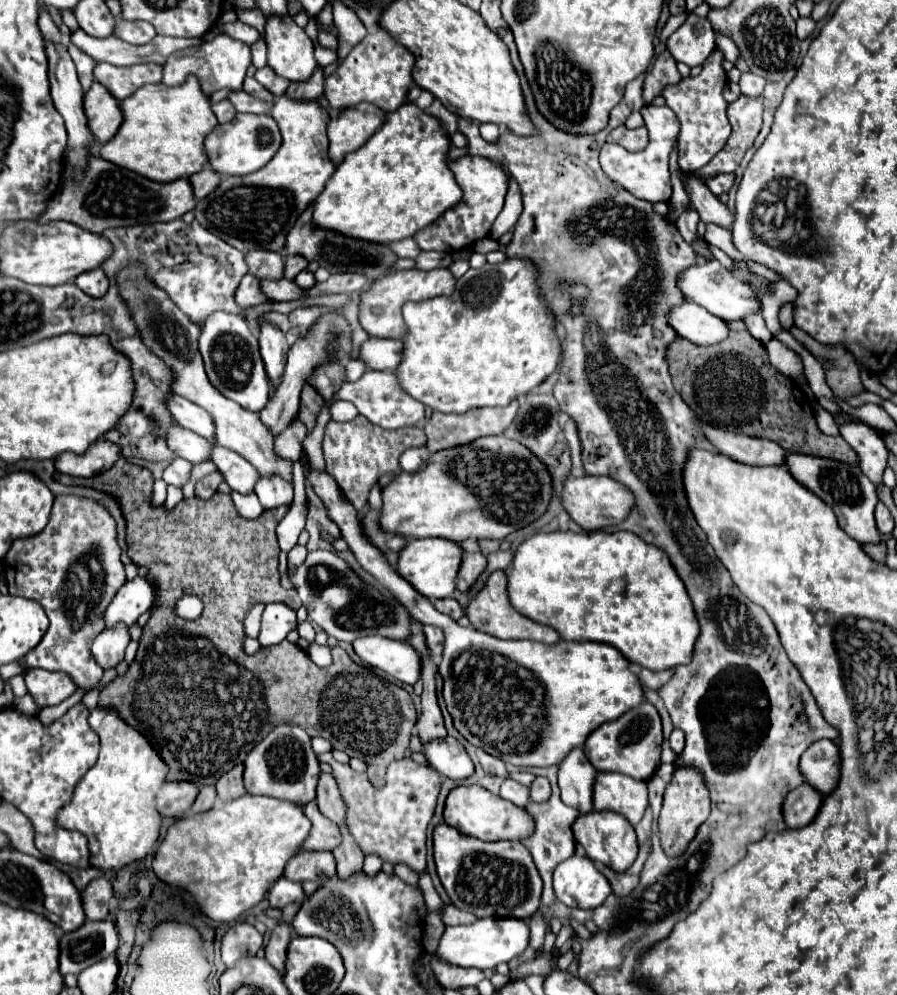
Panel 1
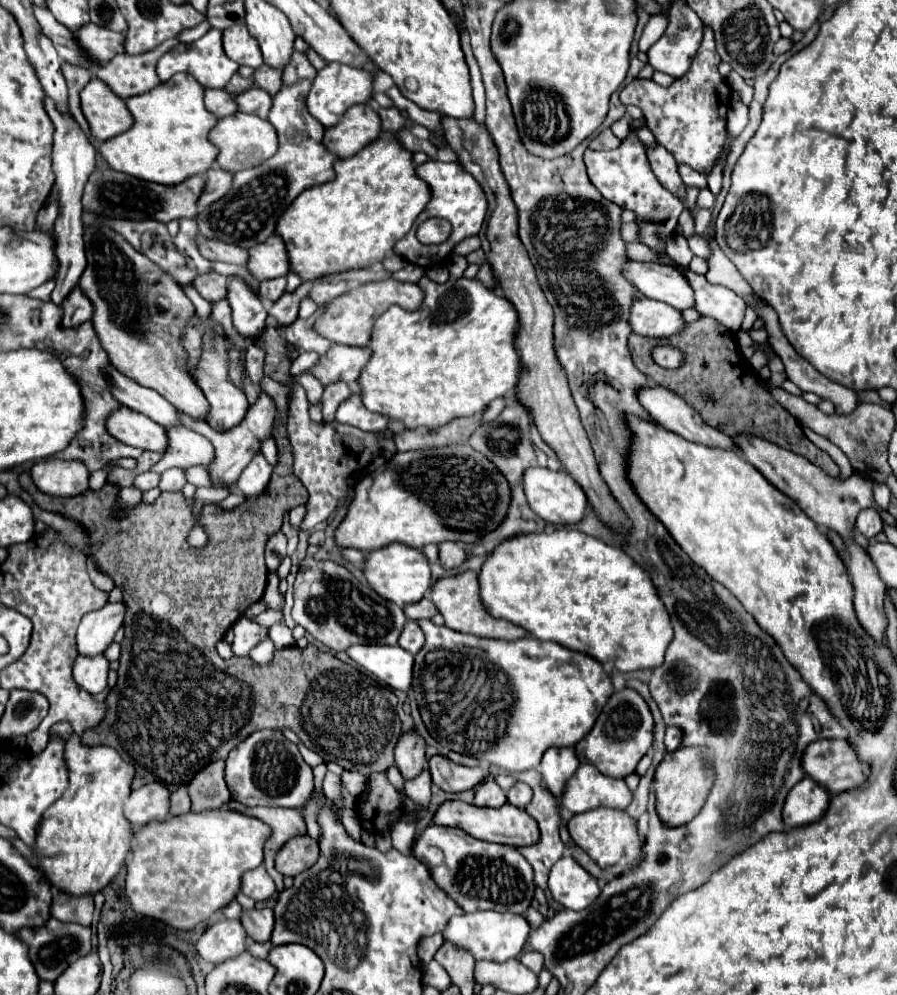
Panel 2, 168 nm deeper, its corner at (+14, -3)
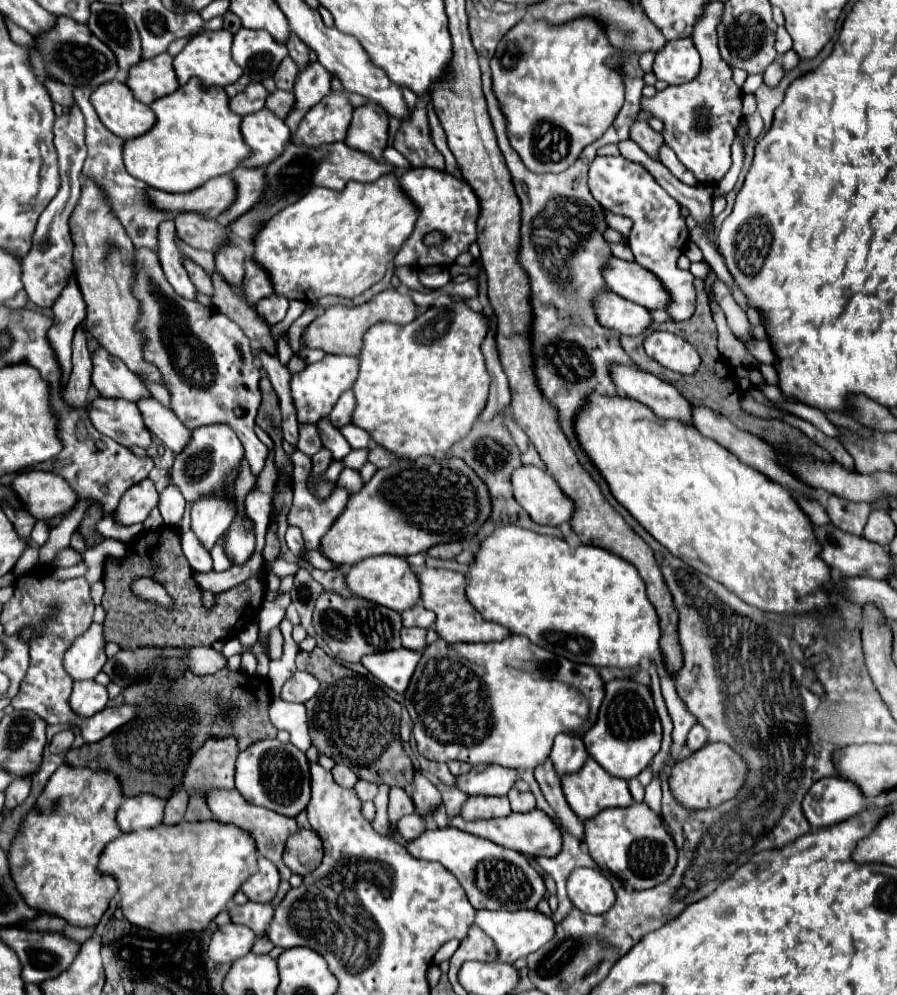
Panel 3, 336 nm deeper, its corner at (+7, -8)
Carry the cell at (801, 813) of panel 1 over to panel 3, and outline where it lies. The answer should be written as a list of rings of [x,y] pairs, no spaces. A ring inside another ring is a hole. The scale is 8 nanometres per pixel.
[[[844,776],[818,780],[806,794],[802,808],[812,828],[844,822],[866,810],[862,790]]]

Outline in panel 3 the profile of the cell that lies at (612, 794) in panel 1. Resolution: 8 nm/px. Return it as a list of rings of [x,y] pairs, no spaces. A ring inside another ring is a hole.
[[[588,758],[586,764],[574,772],[574,774],[564,774],[562,776],[562,790],[564,796],[570,804],[570,808],[576,812],[578,818],[590,820],[594,818],[598,812],[602,812],[604,808],[612,808],[612,806],[630,806],[632,804],[632,796],[628,790],[628,782],[622,778],[614,778],[610,776],[596,760]]]

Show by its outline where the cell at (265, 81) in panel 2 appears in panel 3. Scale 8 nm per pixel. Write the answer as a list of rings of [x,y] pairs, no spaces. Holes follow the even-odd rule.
[[[286,56],[284,60],[282,60],[282,64],[280,64],[280,68],[276,70],[276,74],[274,74],[274,82],[276,82],[276,86],[280,88],[280,90],[292,90],[294,88],[294,80],[296,80],[296,76],[298,76],[298,66],[296,66],[296,62],[290,58],[290,56]]]

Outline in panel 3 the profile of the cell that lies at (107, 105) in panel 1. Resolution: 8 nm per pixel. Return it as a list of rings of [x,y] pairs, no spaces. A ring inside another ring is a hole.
[[[110,80],[96,88],[90,102],[102,124],[124,140],[146,134],[156,122],[152,108],[138,102],[130,88],[120,80]]]

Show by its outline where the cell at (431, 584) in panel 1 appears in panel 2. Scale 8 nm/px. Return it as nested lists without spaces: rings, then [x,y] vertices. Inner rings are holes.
[[[393,543],[375,551],[369,551],[365,557],[363,573],[369,585],[385,599],[397,603],[399,607],[421,601],[431,587],[431,569],[425,553],[421,549],[413,549],[403,543]]]

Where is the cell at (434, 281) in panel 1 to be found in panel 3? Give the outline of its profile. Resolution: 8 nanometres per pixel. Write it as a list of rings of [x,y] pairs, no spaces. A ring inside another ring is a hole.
[[[394,288],[384,290],[376,294],[370,302],[354,308],[346,306],[330,306],[326,308],[318,318],[314,318],[304,334],[304,342],[308,348],[324,350],[326,354],[346,354],[346,356],[358,356],[362,348],[362,336],[364,332],[378,322],[392,322],[392,324],[408,324],[416,318],[416,304],[408,294],[400,294]]]

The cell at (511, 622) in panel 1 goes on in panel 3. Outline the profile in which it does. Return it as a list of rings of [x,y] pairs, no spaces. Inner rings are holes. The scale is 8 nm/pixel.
[[[424,568],[420,572],[416,572],[418,582],[420,582],[420,600],[422,606],[432,610],[436,614],[436,622],[434,622],[434,630],[436,634],[446,640],[448,644],[456,644],[456,642],[494,642],[494,640],[504,640],[506,636],[510,636],[510,632],[494,622],[486,622],[468,602],[466,594],[464,594],[464,574],[454,572],[454,570],[434,570],[434,568]]]

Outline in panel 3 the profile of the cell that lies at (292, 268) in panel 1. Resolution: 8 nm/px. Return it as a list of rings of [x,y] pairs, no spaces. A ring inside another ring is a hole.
[[[276,294],[264,298],[264,300],[260,300],[260,302],[256,304],[256,312],[258,312],[258,314],[266,320],[266,324],[270,324],[270,326],[278,324],[278,322],[284,318],[286,310],[288,310],[288,300],[284,300],[284,296],[276,296]]]

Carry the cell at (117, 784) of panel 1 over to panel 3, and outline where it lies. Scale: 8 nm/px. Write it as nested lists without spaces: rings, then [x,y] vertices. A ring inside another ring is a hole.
[[[62,764],[48,780],[44,792],[38,796],[32,810],[22,820],[10,850],[8,864],[12,872],[12,880],[16,880],[16,890],[24,896],[24,902],[40,914],[60,916],[72,926],[94,928],[98,926],[102,914],[108,910],[110,900],[116,896],[116,880],[110,876],[102,876],[96,868],[98,856],[108,842],[120,836],[120,828],[116,824],[116,810],[124,802],[120,782],[116,776],[108,772],[94,772],[90,768],[72,768]]]

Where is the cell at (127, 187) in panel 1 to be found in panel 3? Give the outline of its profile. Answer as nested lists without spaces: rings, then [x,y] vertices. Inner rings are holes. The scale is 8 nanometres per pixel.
[[[218,176],[208,180],[204,186],[186,192],[186,194],[168,194],[152,188],[148,192],[152,196],[152,202],[162,210],[172,212],[202,212],[208,218],[220,216],[232,200],[236,200],[236,186],[232,184],[230,176]]]

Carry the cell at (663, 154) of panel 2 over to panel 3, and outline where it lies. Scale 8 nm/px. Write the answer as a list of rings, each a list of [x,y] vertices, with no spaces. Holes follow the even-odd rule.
[[[634,120],[630,128],[630,138],[652,158],[658,158],[658,148],[662,146],[662,134],[654,132],[646,120]]]

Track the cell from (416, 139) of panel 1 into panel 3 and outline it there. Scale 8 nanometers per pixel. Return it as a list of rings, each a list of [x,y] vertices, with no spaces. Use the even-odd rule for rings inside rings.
[[[396,174],[382,176],[372,184],[350,182],[342,192],[314,188],[296,204],[284,208],[284,212],[278,212],[272,220],[268,220],[264,228],[260,228],[252,260],[268,272],[274,294],[282,294],[288,300],[302,300],[310,304],[322,296],[356,298],[382,280],[396,256],[396,250],[400,250],[404,240],[412,234],[416,216],[418,212],[402,192]]]

